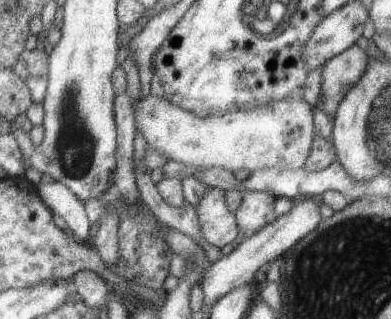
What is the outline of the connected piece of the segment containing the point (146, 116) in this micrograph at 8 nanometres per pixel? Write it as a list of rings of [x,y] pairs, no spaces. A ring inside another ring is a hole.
[[[147,95],[136,102],[136,133],[146,147],[165,160],[197,169],[217,167],[229,172],[264,168],[303,168],[315,135],[312,111],[303,100],[285,100],[257,107],[252,111],[226,112],[224,115],[195,116],[163,97]]]

